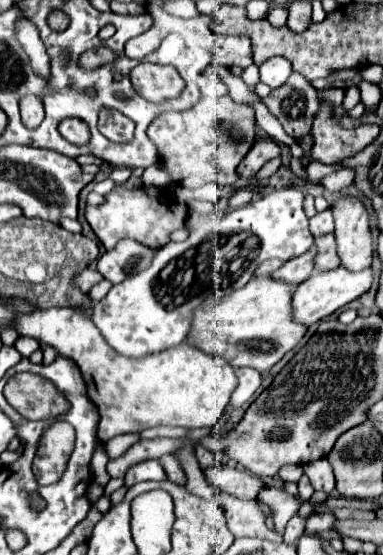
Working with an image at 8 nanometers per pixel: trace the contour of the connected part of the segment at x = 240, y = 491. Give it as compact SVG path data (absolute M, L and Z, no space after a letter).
M208 467L204 469L204 475L214 491L224 491L228 495L234 495L238 499L254 499L266 487L266 483L250 475L242 469L230 469L230 467Z

